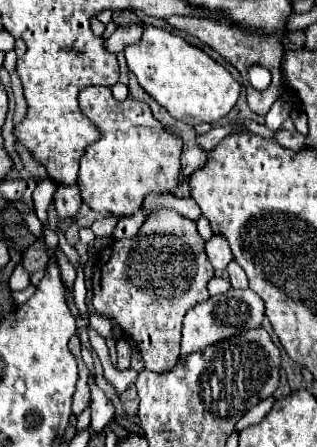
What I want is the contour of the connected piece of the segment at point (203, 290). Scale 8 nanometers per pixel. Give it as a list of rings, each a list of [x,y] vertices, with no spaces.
[[[158,210],[158,214],[150,216],[142,224],[134,238],[116,240],[100,252],[92,278],[92,304],[100,316],[116,322],[116,326],[120,326],[122,332],[134,340],[146,370],[164,372],[172,368],[180,356],[184,314],[210,296],[206,284],[212,276],[214,268],[204,254],[204,240],[196,230],[196,222],[180,216],[174,210]]]

